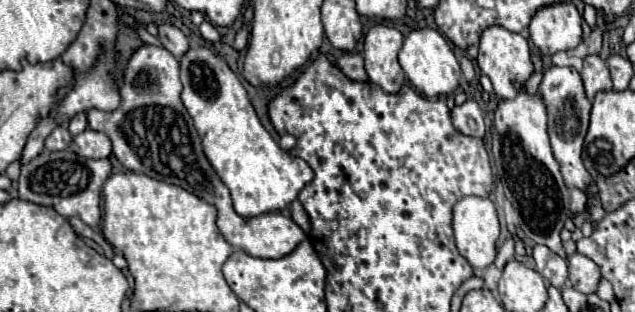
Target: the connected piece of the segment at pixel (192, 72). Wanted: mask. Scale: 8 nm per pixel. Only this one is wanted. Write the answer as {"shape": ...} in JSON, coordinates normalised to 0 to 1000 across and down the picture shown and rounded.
{"shape":[[[321,147],[299,154],[283,199],[283,256],[290,269],[290,340],[306,385],[328,519],[365,622],[369,673],[384,699],[400,699],[454,667],[457,647],[469,635],[472,609],[494,571],[494,551],[476,506],[444,481],[413,404],[391,321],[387,282],[362,212]]]}

